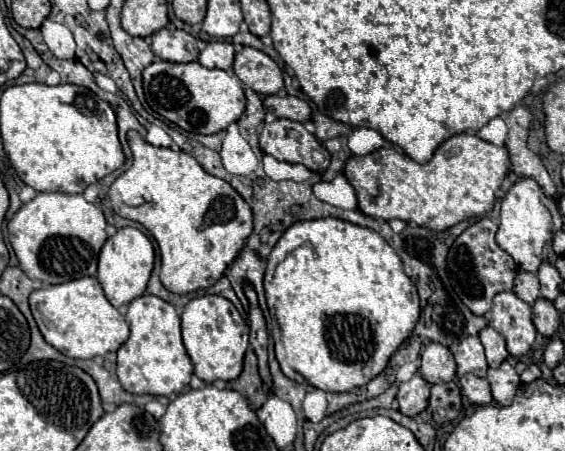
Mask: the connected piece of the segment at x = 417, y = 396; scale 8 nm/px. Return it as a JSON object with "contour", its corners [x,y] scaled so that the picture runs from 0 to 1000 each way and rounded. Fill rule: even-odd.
{"contour":[[[735,827],[727,845],[706,854],[703,889],[710,898],[706,911],[713,920],[724,920],[724,925],[742,920],[745,911],[752,911],[759,894],[759,849],[742,827]]]}

